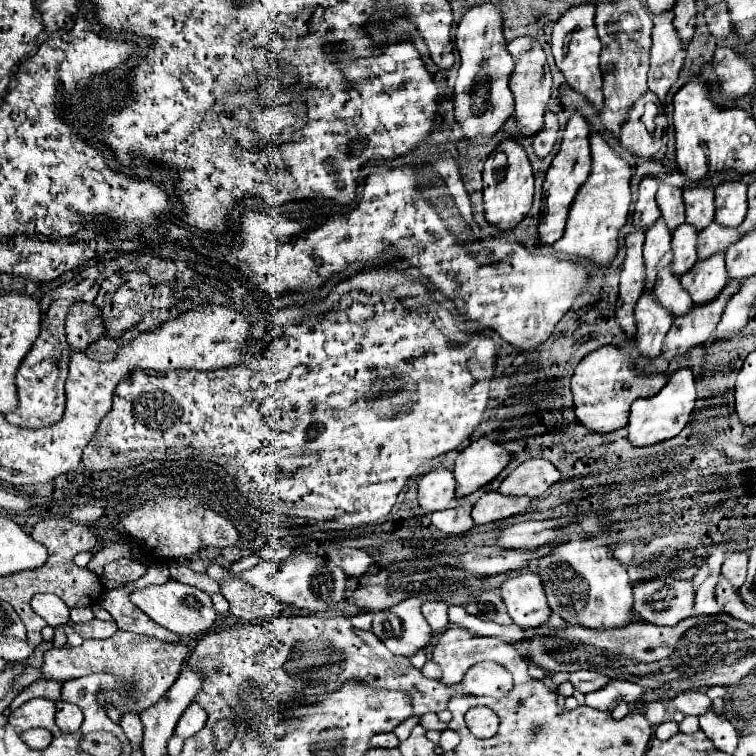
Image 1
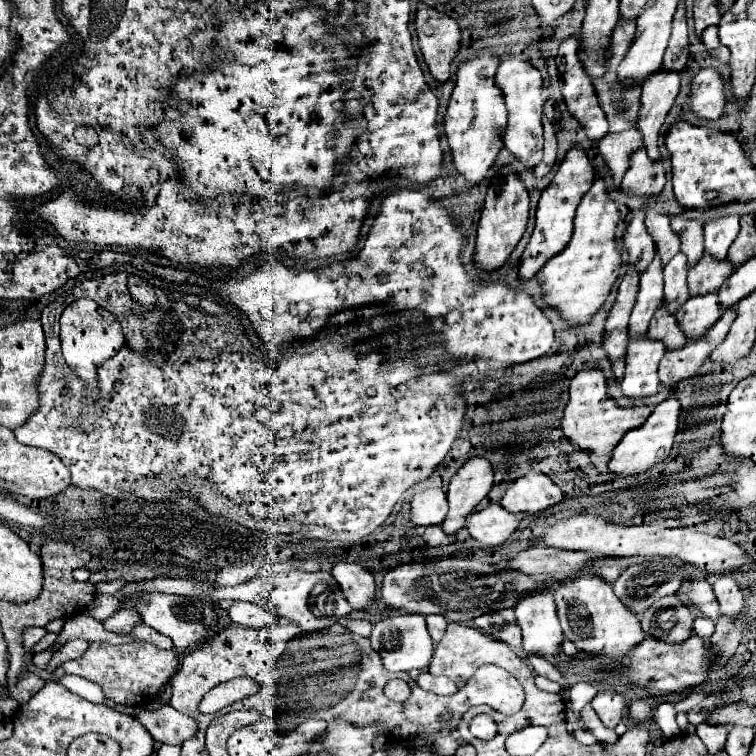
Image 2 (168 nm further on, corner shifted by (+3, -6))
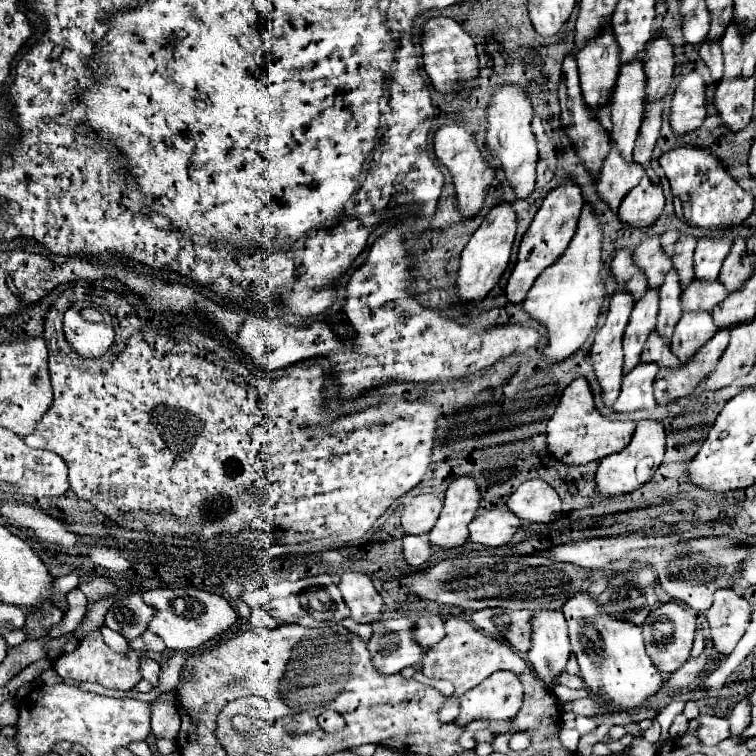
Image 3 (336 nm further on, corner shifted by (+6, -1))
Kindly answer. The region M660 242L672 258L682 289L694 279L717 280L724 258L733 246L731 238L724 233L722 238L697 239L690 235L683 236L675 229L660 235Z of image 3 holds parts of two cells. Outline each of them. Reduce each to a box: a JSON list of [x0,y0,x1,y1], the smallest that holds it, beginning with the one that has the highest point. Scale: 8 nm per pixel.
[[660,230,697,288],[694,233,733,281]]

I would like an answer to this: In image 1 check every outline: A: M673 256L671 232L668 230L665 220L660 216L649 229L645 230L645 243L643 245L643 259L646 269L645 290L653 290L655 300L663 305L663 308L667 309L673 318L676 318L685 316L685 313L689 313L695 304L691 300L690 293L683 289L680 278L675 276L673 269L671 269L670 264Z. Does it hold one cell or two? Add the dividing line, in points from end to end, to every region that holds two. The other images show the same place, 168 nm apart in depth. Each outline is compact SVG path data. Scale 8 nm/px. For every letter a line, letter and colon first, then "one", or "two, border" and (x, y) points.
A: two, border (669, 265), (666, 264), (657, 273), (653, 282), (653, 289)

